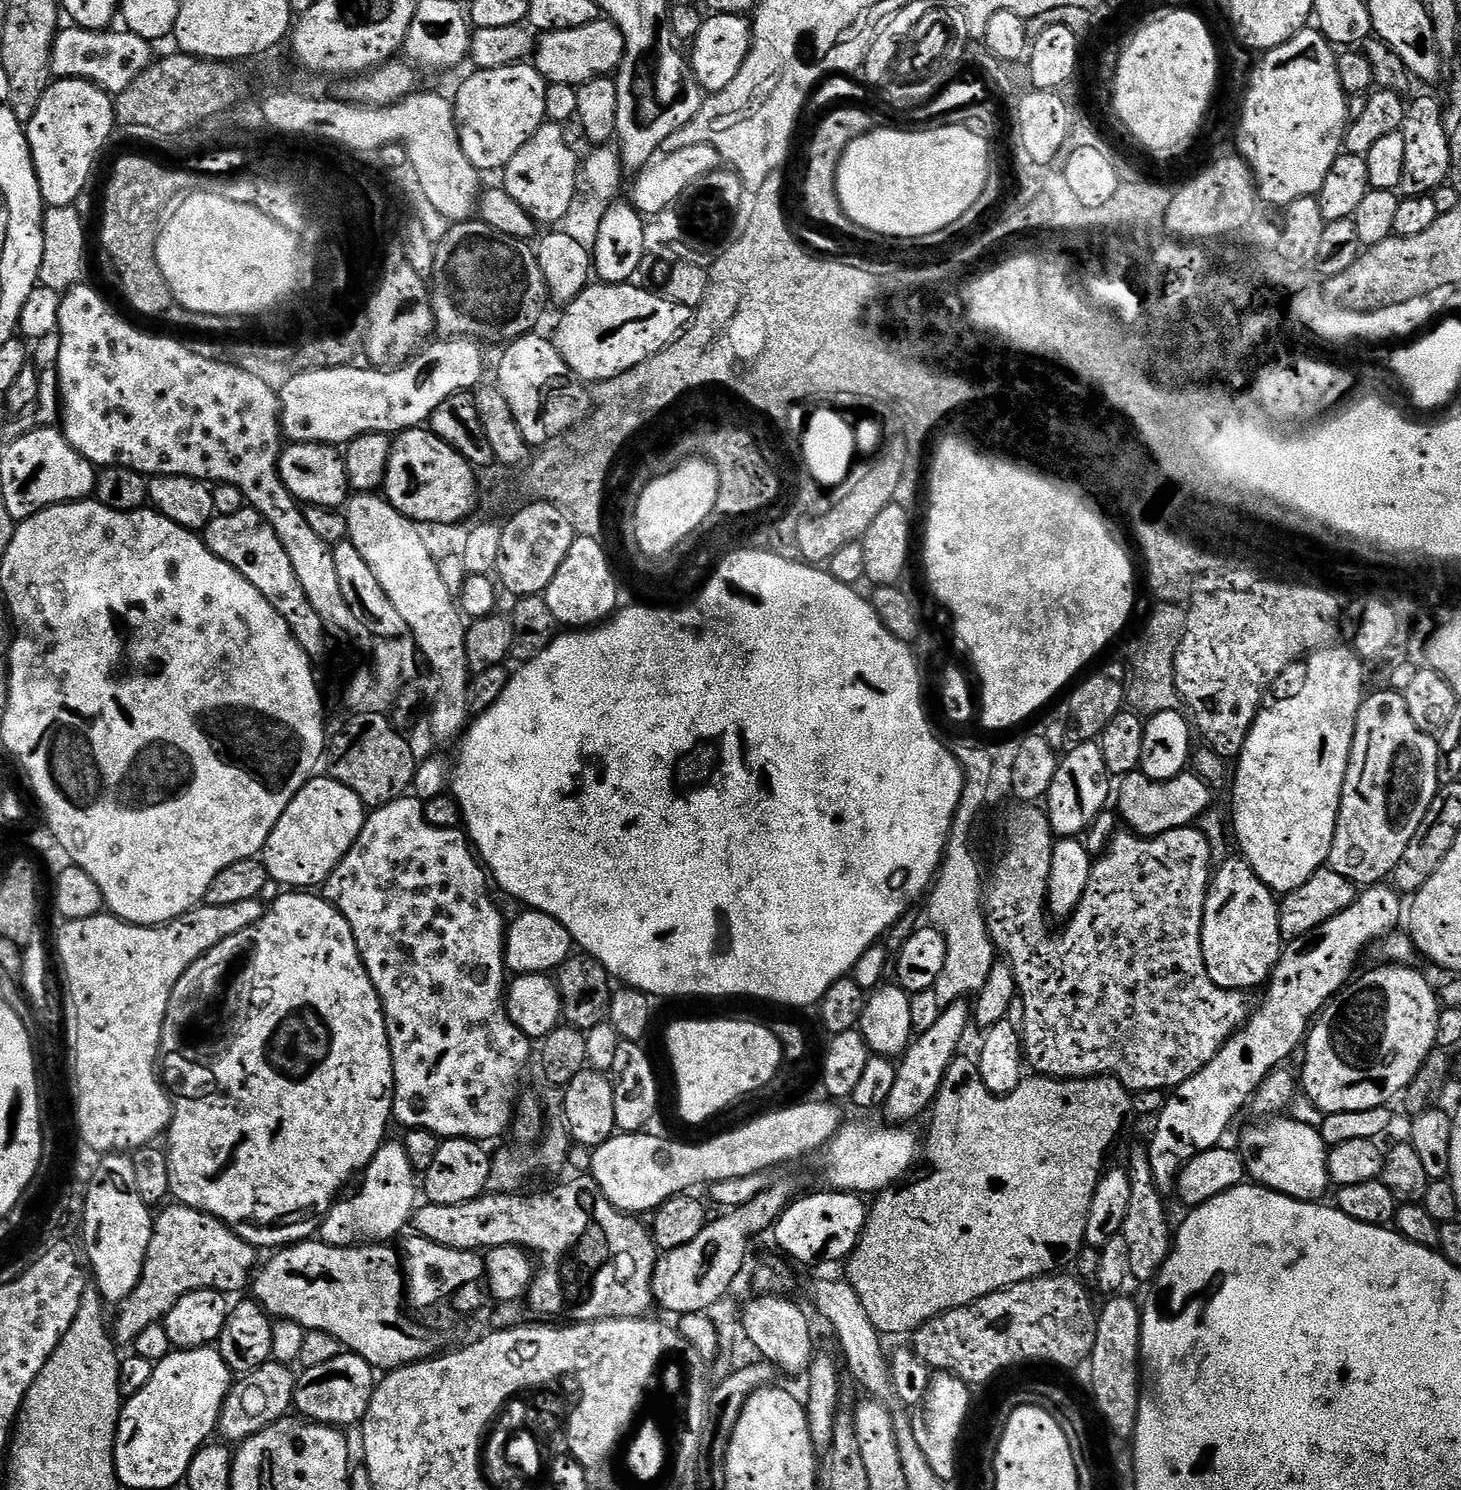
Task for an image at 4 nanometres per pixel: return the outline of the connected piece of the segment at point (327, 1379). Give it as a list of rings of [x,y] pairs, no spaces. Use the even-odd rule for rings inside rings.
[[[347,1350],[341,1351],[338,1358],[326,1362],[323,1366],[303,1369],[296,1376],[296,1389],[292,1395],[292,1402],[297,1412],[303,1419],[313,1424],[331,1424],[333,1428],[348,1430],[351,1424],[359,1425],[363,1421],[366,1410],[370,1410],[370,1398],[374,1394],[378,1383],[377,1373],[372,1365],[366,1362],[366,1358],[357,1356],[356,1353]]]

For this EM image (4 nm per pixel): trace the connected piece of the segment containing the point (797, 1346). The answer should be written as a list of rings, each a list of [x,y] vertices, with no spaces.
[[[760,1294],[742,1308],[742,1332],[761,1352],[767,1363],[784,1372],[807,1373],[808,1364],[812,1361],[812,1328],[808,1325],[808,1316],[788,1296],[770,1296]]]

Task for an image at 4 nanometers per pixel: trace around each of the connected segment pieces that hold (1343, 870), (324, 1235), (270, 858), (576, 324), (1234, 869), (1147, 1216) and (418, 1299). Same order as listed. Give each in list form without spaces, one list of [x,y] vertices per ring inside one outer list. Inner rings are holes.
[[[1385,691],[1376,692],[1373,696],[1372,693],[1365,695],[1364,704],[1358,710],[1350,762],[1342,786],[1340,813],[1336,819],[1336,833],[1328,855],[1327,867],[1357,886],[1371,886],[1391,877],[1441,786],[1438,778],[1440,745],[1437,737],[1418,730],[1414,718],[1410,718],[1410,706],[1406,706],[1403,691]]]
[[[389,1139],[382,1147],[380,1147],[378,1154],[374,1154],[374,1158],[369,1162],[368,1167],[364,1169],[362,1179],[364,1179],[364,1181],[360,1184],[360,1193],[358,1193],[357,1196],[352,1196],[349,1200],[344,1200],[345,1198],[337,1199],[336,1203],[332,1205],[330,1211],[324,1215],[324,1221],[320,1223],[320,1230],[318,1233],[319,1239],[323,1241],[323,1243],[335,1244],[337,1246],[356,1246],[359,1244],[367,1246],[373,1242],[391,1241],[388,1240],[391,1236],[397,1235],[396,1237],[399,1237],[401,1233],[405,1231],[403,1228],[406,1227],[407,1224],[409,1227],[410,1221],[413,1219],[414,1213],[418,1207],[418,1173],[416,1173],[416,1171],[414,1171],[414,1169],[410,1166],[410,1154],[406,1154],[404,1145],[399,1139]]]
[[[327,774],[313,775],[306,781],[302,790],[286,806],[282,818],[274,826],[270,838],[266,842],[262,853],[262,859],[269,877],[276,880],[280,885],[287,886],[292,890],[316,890],[323,885],[329,874],[342,862],[344,855],[354,846],[358,834],[362,834],[366,806],[350,786],[342,786],[342,782],[332,779]]]
[[[603,282],[589,283],[563,309],[560,316],[560,325],[556,328],[554,343],[562,354],[566,366],[581,382],[599,382],[609,380],[634,366],[638,362],[646,362],[654,354],[658,354],[666,345],[673,344],[676,337],[692,323],[693,309],[676,304],[664,294],[655,296],[644,288],[635,288],[635,283],[606,284]]]
[[[1235,859],[1211,873],[1200,931],[1202,958],[1210,978],[1218,986],[1259,989],[1280,960],[1280,905],[1277,893],[1262,883],[1247,860]]]
[[[1140,1144],[1131,1150],[1126,1171],[1130,1178],[1130,1201],[1121,1234],[1126,1238],[1130,1251],[1130,1275],[1134,1282],[1136,1280],[1151,1283],[1168,1260],[1172,1245],[1172,1229],[1170,1230],[1168,1224],[1162,1200],[1163,1193],[1153,1178],[1153,1167],[1150,1166],[1145,1145]]]
[[[405,1235],[399,1241],[401,1244],[398,1244],[407,1303],[412,1303],[416,1308],[432,1308],[443,1300],[444,1303],[451,1301],[455,1293],[466,1283],[478,1283],[485,1279],[484,1256],[479,1251],[471,1248],[442,1246],[438,1242],[430,1242],[430,1238],[425,1236],[411,1235]]]

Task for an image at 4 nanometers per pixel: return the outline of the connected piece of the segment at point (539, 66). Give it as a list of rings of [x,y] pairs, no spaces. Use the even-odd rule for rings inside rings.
[[[601,18],[590,22],[590,26],[543,33],[534,53],[534,67],[549,84],[579,86],[599,76],[612,76],[619,69],[623,57],[624,35],[620,33],[620,27],[607,18]]]

